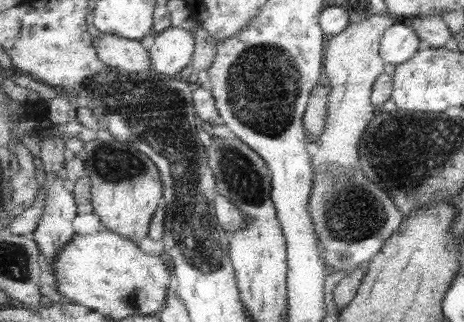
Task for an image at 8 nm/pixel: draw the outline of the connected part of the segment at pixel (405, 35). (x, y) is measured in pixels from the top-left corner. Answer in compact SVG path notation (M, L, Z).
M399 20L384 34L381 54L385 61L394 66L412 59L425 46L408 20Z

